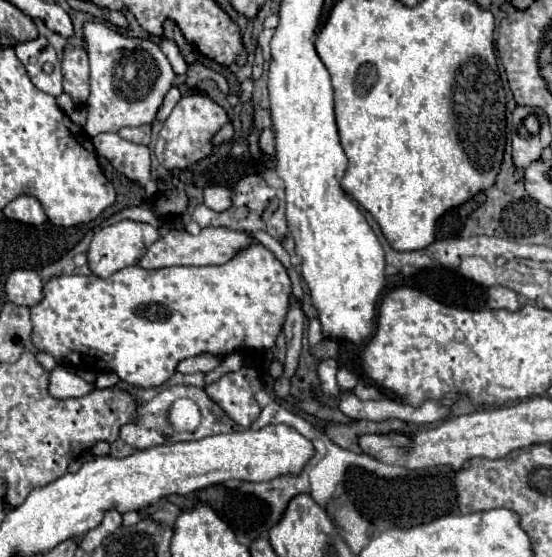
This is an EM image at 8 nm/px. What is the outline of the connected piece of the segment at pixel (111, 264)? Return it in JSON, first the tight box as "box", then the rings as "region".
{"box":[88,219,160,277],"region":[[[124,219],[124,221],[118,221],[114,225],[108,225],[108,227],[94,233],[94,239],[92,239],[90,249],[88,249],[90,269],[92,269],[92,273],[96,273],[100,277],[110,277],[116,271],[138,263],[140,257],[144,257],[144,253],[148,251],[148,247],[158,239],[160,239],[160,231],[148,223]]]}

